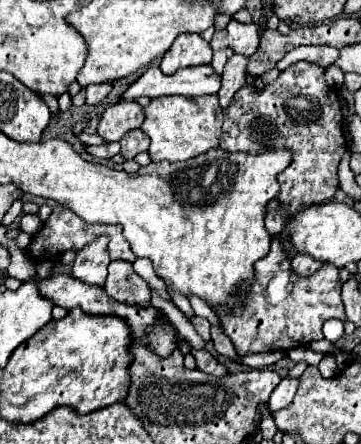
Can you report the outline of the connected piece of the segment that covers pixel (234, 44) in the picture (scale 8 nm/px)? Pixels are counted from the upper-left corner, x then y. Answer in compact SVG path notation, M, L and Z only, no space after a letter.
M231 19L231 23L227 25L227 39L229 39L229 47L235 53L249 57L259 47L259 39L261 39L259 25L257 23L237 23Z

